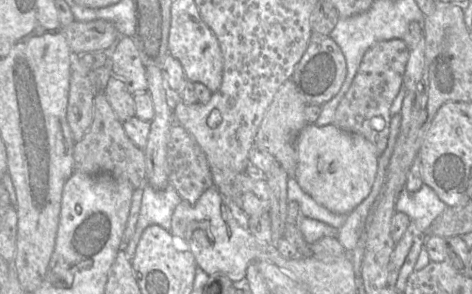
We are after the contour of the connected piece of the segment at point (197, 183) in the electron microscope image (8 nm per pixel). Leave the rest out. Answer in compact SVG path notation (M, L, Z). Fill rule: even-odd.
M175 121L169 131L167 164L170 184L191 204L214 186L205 153L193 136Z

